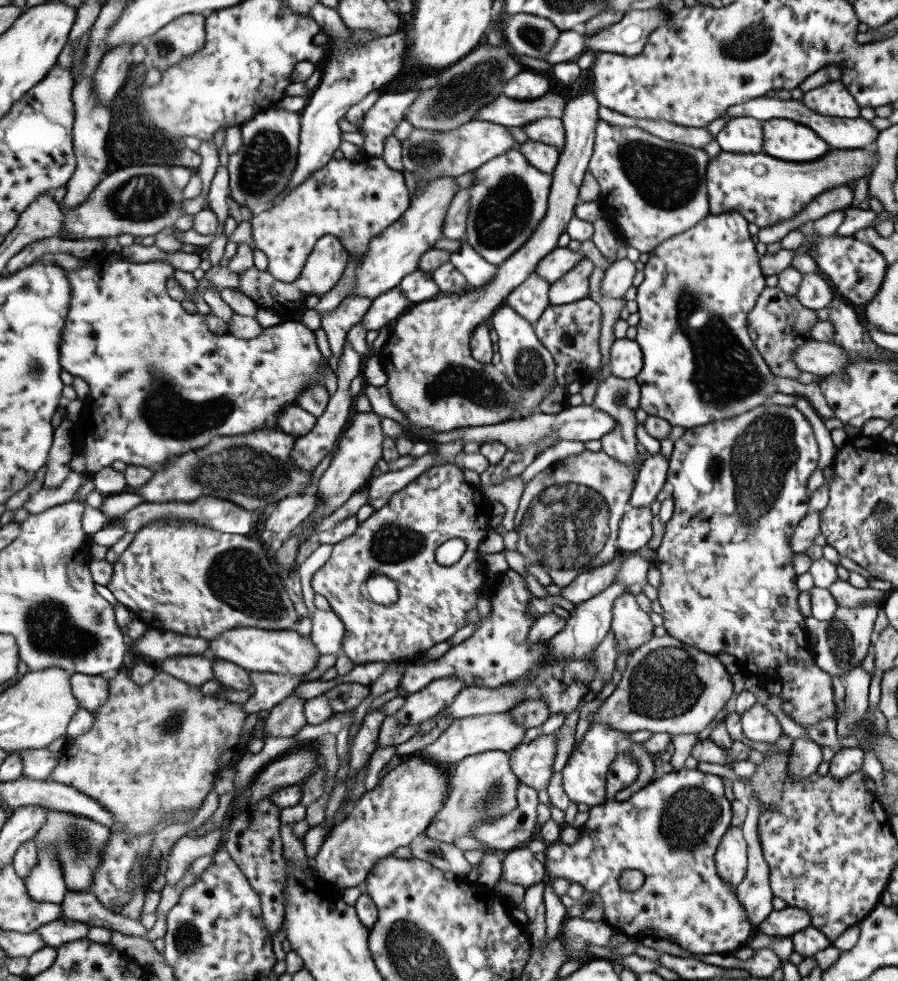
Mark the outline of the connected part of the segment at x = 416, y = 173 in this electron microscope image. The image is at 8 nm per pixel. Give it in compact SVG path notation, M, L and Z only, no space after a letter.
M471 120L453 130L425 130L413 128L407 139L402 141L404 170L411 172L415 182L433 180L439 175L455 177L467 171L478 169L492 158L517 147L517 143L505 126L493 122Z

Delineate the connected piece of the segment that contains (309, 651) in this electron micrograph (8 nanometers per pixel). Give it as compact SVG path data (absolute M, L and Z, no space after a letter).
M232 628L218 636L211 643L208 655L212 659L224 659L250 670L301 676L311 674L317 668L321 651L315 646L312 637L305 638L296 630L265 630L259 628Z

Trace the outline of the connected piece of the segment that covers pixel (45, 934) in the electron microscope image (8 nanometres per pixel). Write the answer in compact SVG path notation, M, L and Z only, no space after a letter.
M63 917L44 924L39 929L39 935L41 935L42 940L45 940L47 947L59 949L69 942L87 938L89 936L89 928L90 924L88 923Z

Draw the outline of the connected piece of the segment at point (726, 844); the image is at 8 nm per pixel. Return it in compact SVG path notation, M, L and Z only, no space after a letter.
M729 826L713 855L717 876L735 888L746 873L746 840L739 827Z

